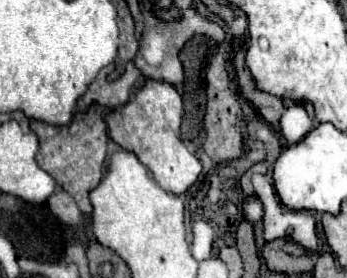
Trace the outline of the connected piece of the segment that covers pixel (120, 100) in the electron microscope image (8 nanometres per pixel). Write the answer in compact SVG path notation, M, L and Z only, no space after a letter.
M129 62L125 72L117 80L111 78L111 66L103 68L97 76L101 76L101 80L91 82L89 88L87 88L87 94L77 100L77 108L81 112L85 112L93 103L108 106L109 109L118 108L126 104L129 101L131 86L141 76L141 72L135 68L133 62Z

